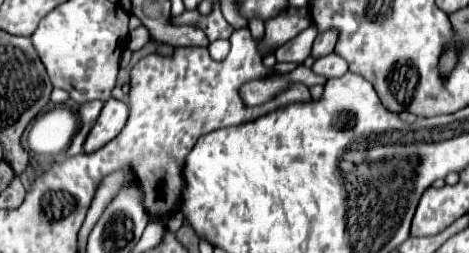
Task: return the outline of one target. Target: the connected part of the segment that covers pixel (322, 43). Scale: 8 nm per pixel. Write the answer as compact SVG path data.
M337 30L321 32L321 34L315 38L315 44L313 44L311 54L313 54L315 58L321 58L321 56L325 56L325 54L331 54L333 48L335 48L335 44L337 44L337 40L339 40L339 32L337 32Z

